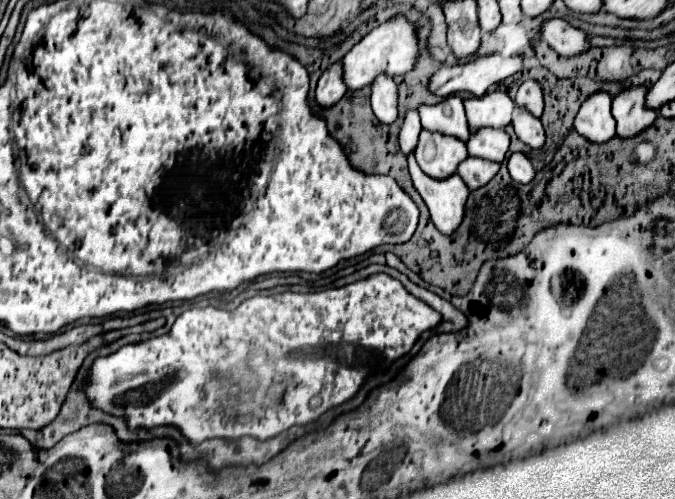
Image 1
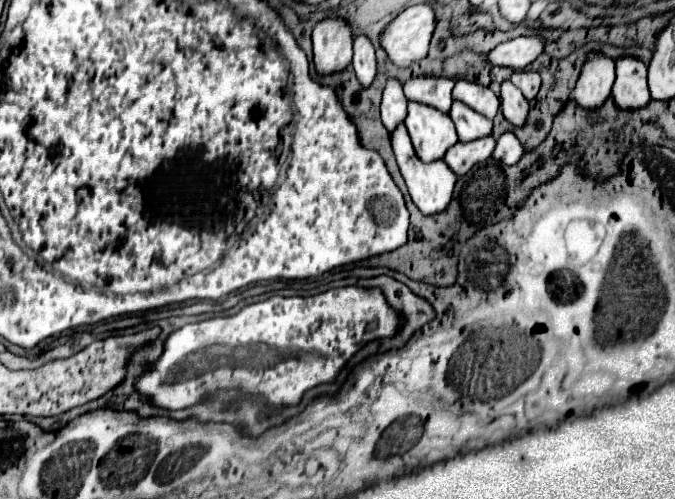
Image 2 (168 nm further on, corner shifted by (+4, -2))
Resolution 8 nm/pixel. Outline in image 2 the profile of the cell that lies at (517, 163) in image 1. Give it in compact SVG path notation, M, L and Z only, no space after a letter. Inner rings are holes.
M506 132L500 136L500 140L496 142L496 150L494 150L494 158L506 166L514 166L520 162L524 154L524 148L520 146L518 138L512 132Z

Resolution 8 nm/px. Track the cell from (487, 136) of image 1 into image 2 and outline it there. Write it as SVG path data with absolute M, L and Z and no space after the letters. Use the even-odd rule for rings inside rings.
M454 102L450 110L450 118L456 124L456 132L460 142L474 142L486 136L492 136L492 120L484 118L482 114L472 112L462 102Z

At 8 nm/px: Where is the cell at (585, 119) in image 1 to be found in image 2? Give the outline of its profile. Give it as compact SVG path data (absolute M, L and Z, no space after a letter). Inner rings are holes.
M590 54L572 92L572 100L586 110L604 106L614 84L614 62L602 54Z

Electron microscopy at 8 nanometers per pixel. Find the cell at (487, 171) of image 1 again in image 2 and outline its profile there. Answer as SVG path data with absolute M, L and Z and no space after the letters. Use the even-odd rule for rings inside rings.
M492 136L480 138L480 142L468 142L468 144L458 142L456 146L452 146L452 150L448 150L444 162L450 166L454 174L464 176L472 170L472 166L492 158L494 148L496 148L496 140Z

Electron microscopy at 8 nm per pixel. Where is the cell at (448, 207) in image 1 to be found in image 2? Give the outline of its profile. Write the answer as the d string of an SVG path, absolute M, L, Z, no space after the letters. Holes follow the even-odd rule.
M398 126L396 132L392 132L392 148L394 148L394 154L396 154L396 162L400 166L400 172L406 180L406 186L408 186L408 192L414 200L414 204L424 212L424 214L440 214L448 208L450 200L452 200L452 192L454 192L454 184L458 180L458 176L446 166L444 160L440 162L432 162L432 164L424 164L416 158L414 154L414 148L412 148L412 142L410 142L410 136L406 132L404 126Z

